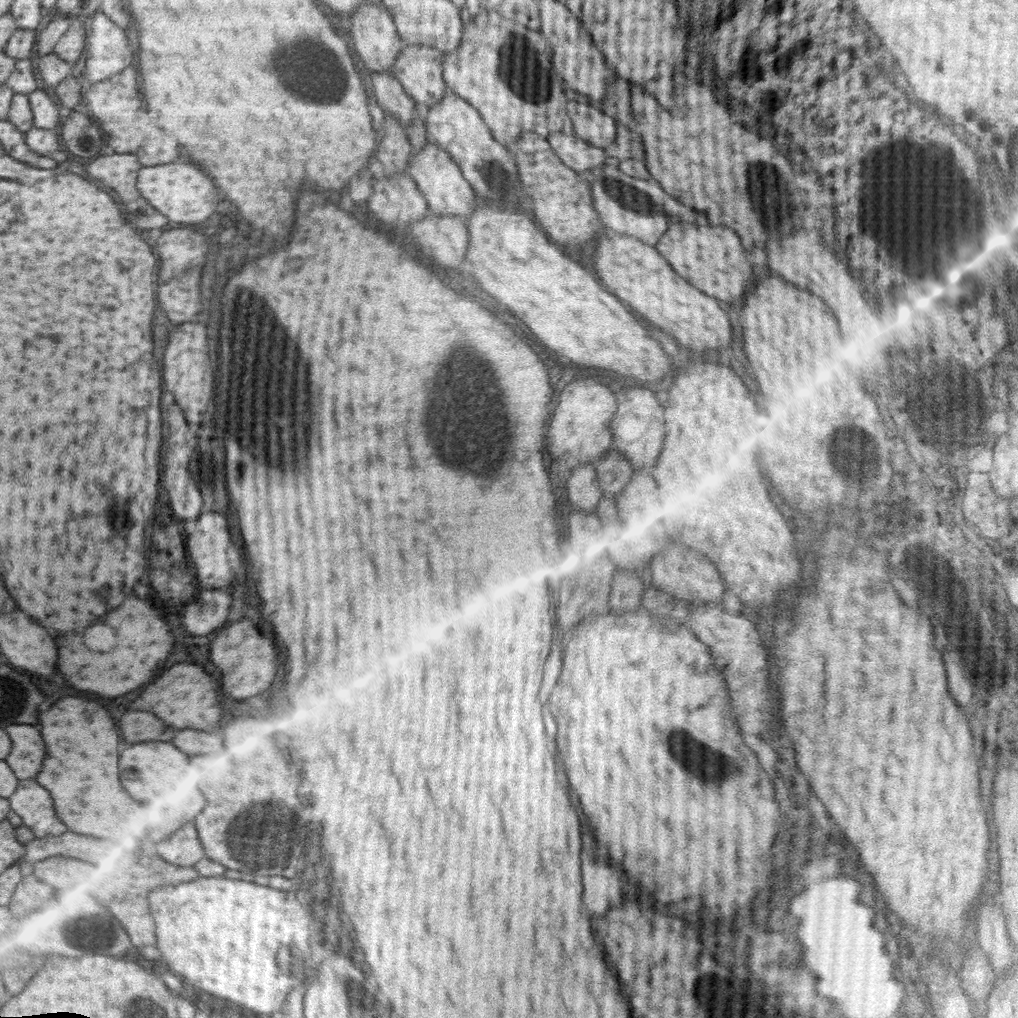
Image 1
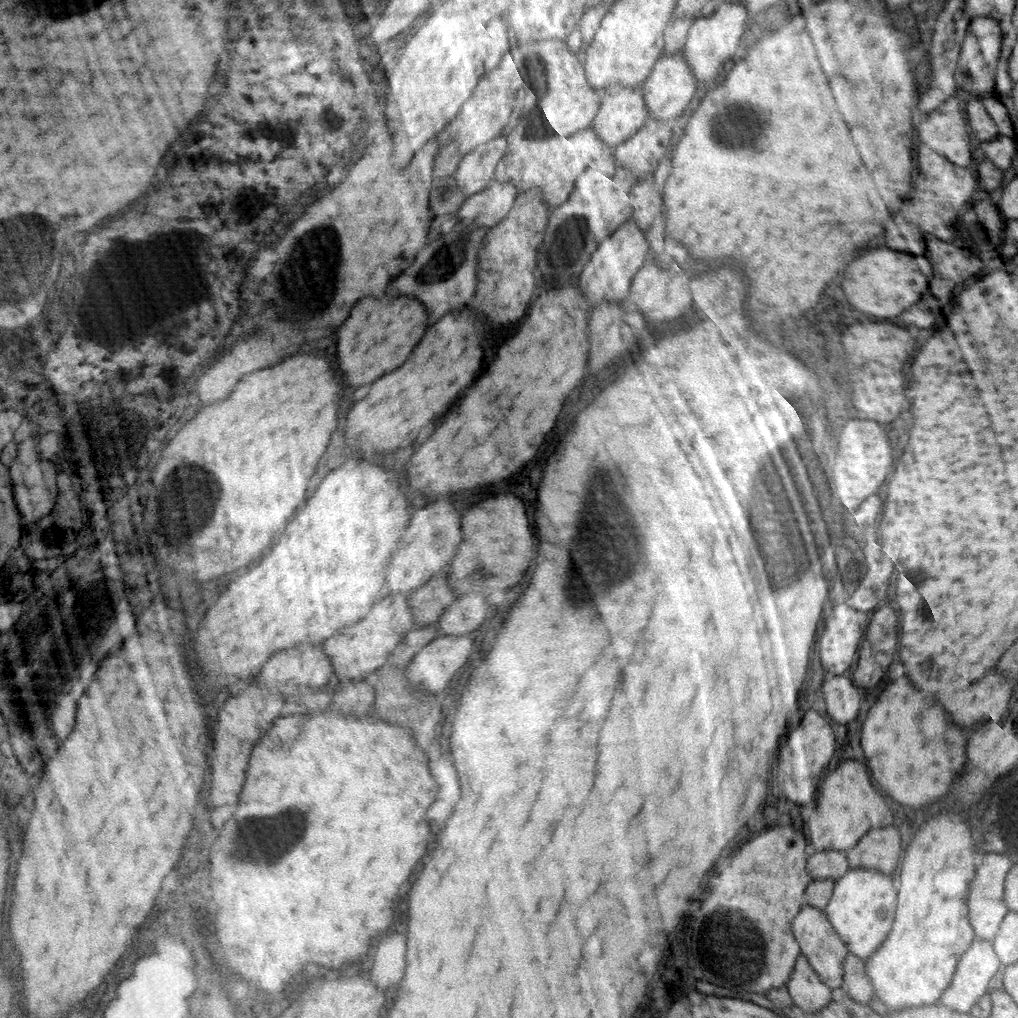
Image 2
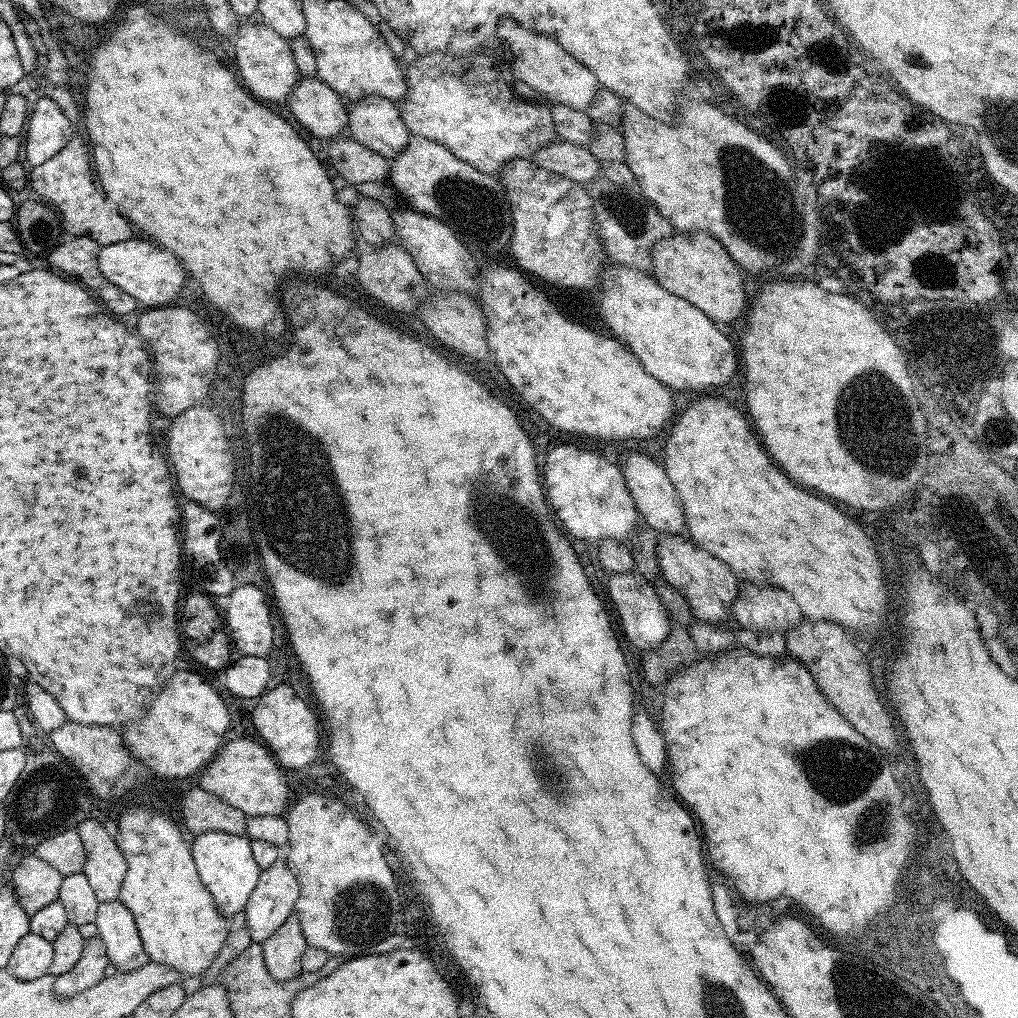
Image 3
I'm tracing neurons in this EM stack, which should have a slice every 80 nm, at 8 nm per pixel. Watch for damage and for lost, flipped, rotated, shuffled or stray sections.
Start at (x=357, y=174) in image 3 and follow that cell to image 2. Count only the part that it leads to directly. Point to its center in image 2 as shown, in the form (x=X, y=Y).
(x=640, y=154)

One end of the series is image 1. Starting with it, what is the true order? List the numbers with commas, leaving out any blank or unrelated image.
1, 2, 3

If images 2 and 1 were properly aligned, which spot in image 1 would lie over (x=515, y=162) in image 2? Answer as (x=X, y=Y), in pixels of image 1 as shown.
(x=556, y=121)

